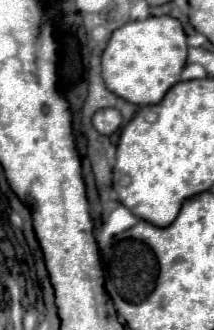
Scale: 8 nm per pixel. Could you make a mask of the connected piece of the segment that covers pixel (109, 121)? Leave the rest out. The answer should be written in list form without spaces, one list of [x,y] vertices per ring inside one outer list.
[[[101,108],[101,110],[97,110],[95,114],[93,114],[93,128],[99,132],[99,134],[105,134],[105,136],[109,136],[109,134],[113,134],[115,130],[119,130],[119,126],[121,126],[121,114],[119,114],[119,110],[115,110],[115,108]]]

